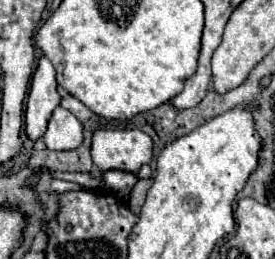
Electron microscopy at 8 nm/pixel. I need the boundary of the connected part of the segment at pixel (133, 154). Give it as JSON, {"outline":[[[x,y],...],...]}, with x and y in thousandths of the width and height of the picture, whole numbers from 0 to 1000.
{"outline":[[[356,498],[335,529],[335,622],[364,660],[444,653],[502,668],[524,629],[553,614],[553,537],[502,498]]]}

